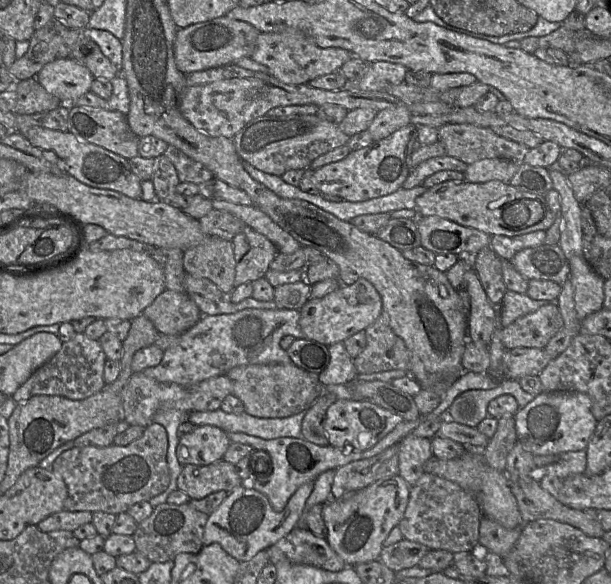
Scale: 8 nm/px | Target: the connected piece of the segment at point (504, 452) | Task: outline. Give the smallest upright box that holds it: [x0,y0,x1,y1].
[482,414,517,472]

